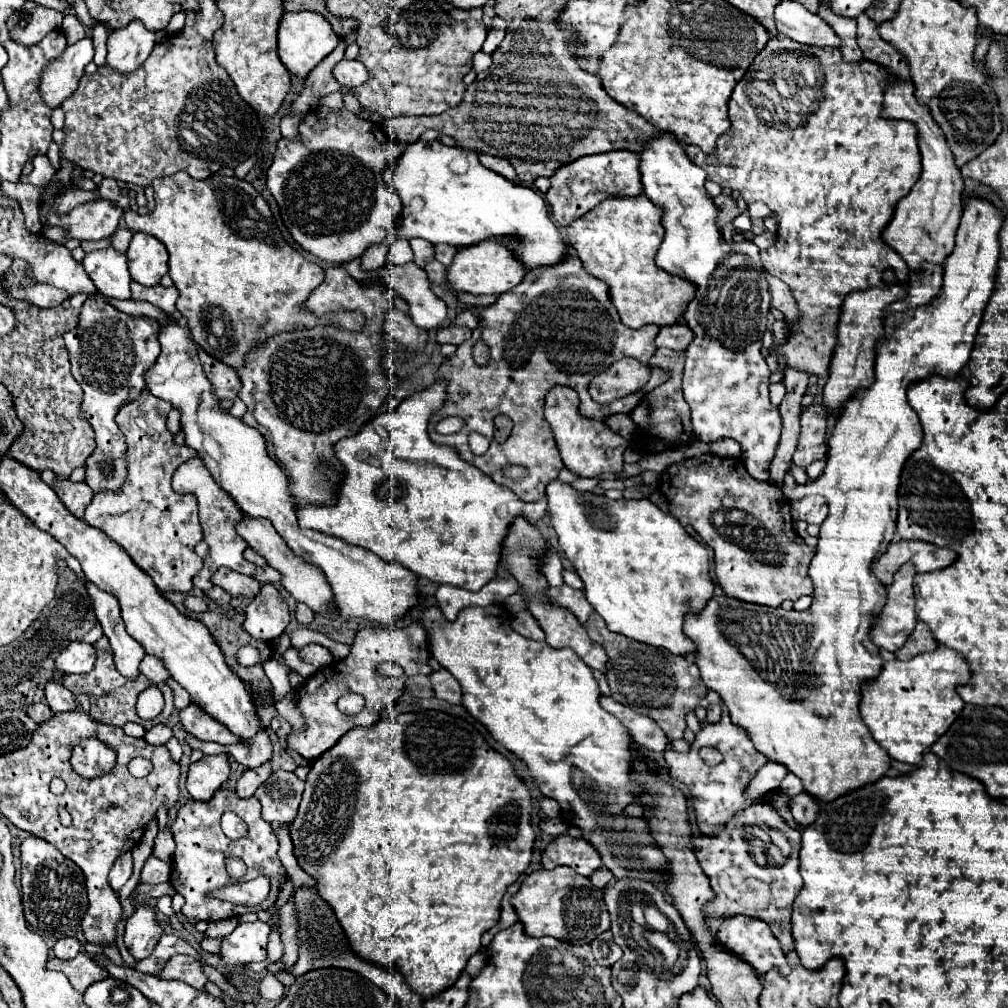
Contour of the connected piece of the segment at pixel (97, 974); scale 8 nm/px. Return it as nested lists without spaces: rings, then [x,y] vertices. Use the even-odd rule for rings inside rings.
[[[82,949],[72,961],[60,961],[58,957],[50,957],[48,969],[56,969],[56,971],[62,971],[64,975],[68,975],[70,983],[82,993],[86,991],[88,985],[108,977],[108,971],[102,969],[86,949]]]

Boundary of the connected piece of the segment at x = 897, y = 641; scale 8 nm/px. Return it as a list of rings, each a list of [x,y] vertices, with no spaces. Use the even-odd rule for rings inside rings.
[[[906,563],[894,575],[894,583],[888,587],[888,597],[884,609],[876,615],[874,627],[870,631],[870,639],[874,645],[884,647],[888,651],[896,651],[904,645],[908,635],[916,627],[914,613],[914,565]]]

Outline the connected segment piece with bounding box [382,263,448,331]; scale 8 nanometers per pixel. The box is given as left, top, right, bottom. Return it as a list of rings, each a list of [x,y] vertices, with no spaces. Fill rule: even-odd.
[[[416,263],[390,265],[382,271],[382,281],[408,301],[410,317],[420,329],[430,331],[442,327],[448,307],[430,291],[430,281],[424,269]]]

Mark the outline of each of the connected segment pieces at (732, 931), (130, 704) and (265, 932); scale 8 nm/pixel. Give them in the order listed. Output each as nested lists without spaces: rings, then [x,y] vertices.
[[[726,917],[720,925],[716,939],[732,953],[748,961],[760,975],[768,969],[778,967],[782,975],[788,975],[790,967],[786,955],[780,949],[774,933],[764,925],[764,921],[754,917]]]
[[[102,635],[96,643],[94,643],[94,649],[96,649],[96,663],[94,663],[94,669],[88,673],[88,675],[70,675],[70,677],[64,677],[62,679],[62,685],[66,689],[70,689],[72,693],[80,693],[80,691],[86,691],[92,695],[92,707],[90,707],[90,717],[98,723],[106,723],[106,725],[118,725],[122,727],[124,723],[128,721],[134,721],[134,723],[140,723],[144,729],[152,729],[154,725],[162,723],[166,725],[172,711],[174,711],[174,693],[172,689],[166,685],[166,681],[158,683],[158,689],[162,691],[164,695],[164,709],[158,717],[146,721],[146,719],[140,719],[138,713],[136,713],[136,699],[138,699],[138,693],[144,691],[148,685],[152,685],[142,673],[136,677],[136,681],[128,681],[126,677],[120,677],[120,671],[114,667],[114,661],[112,661],[112,651],[110,651],[110,645],[108,645],[108,639]]]
[[[262,921],[238,923],[238,927],[228,937],[224,937],[220,957],[226,961],[228,967],[252,961],[266,961],[270,933],[272,927]]]

